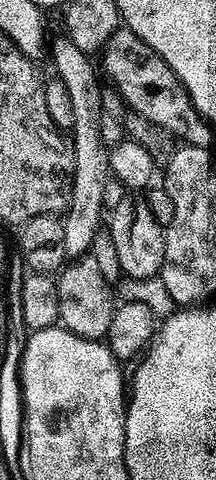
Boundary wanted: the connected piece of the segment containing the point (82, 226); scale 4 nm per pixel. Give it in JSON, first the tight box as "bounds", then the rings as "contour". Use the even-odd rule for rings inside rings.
{"bounds":[50,35,110,258],"contour":[[[66,35],[51,38],[50,57],[56,68],[55,76],[66,87],[70,95],[70,107],[74,107],[74,123],[70,130],[70,144],[74,151],[74,179],[72,195],[66,202],[64,222],[64,251],[69,258],[83,257],[96,241],[96,234],[101,232],[102,222],[106,217],[103,203],[103,188],[110,178],[108,172],[109,148],[102,141],[102,117],[106,114],[104,93],[100,90],[101,78],[98,69],[92,66],[93,58],[79,50]],[[96,73],[97,77],[96,78]],[[104,217],[104,218],[103,218]],[[100,220],[101,225],[100,225]]]}

